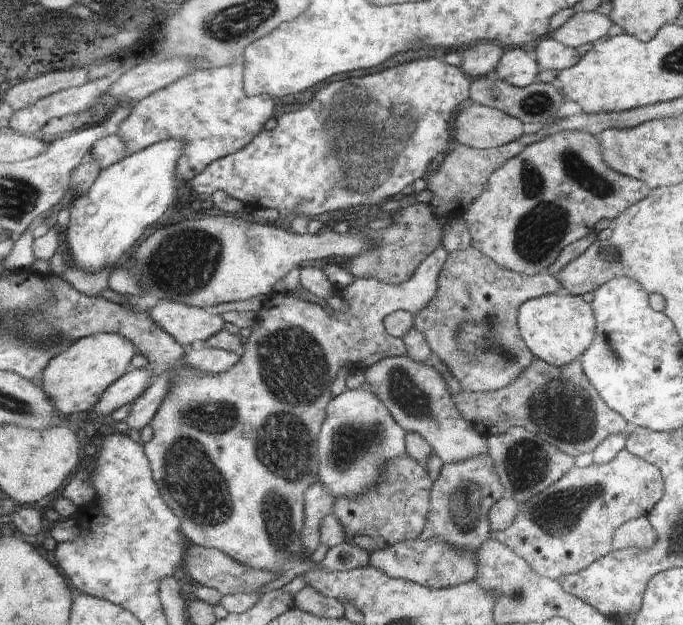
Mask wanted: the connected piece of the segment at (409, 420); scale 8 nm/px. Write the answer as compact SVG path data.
M408 355L386 357L364 368L365 381L408 433L416 433L433 448L444 463L457 463L476 455L486 455L487 437L478 434L460 415L448 388L446 375L426 363L412 360Z

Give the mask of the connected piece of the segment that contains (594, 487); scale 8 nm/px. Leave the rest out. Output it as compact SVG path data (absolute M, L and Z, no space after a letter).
M624 448L608 464L593 462L587 467L574 466L556 483L520 504L513 526L503 531L492 531L492 538L511 548L541 577L558 580L559 576L584 571L595 560L612 552L616 529L630 519L648 516L663 494L664 480L658 468Z

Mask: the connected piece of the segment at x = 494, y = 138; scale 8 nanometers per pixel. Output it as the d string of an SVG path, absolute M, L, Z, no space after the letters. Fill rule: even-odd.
M471 103L458 113L454 136L463 145L475 149L502 146L526 134L527 127L521 120L486 105Z

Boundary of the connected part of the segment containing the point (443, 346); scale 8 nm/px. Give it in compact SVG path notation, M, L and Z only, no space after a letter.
M470 245L464 251L449 252L437 280L437 291L433 299L420 313L414 315L414 324L427 340L431 352L448 365L446 372L452 371L464 391L470 393L497 391L513 382L526 372L532 364L532 350L525 343L517 325L520 308L530 299L541 295L563 293L562 284L548 272L524 276L502 267L485 253Z

